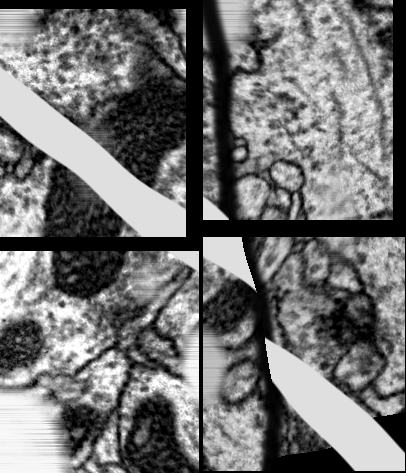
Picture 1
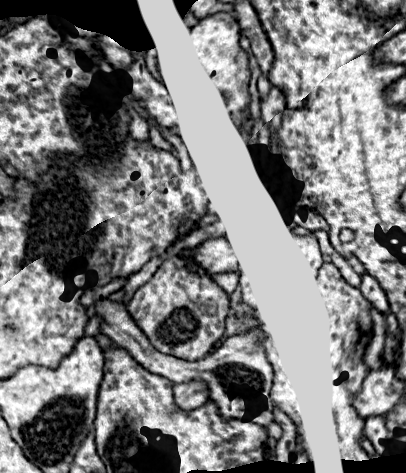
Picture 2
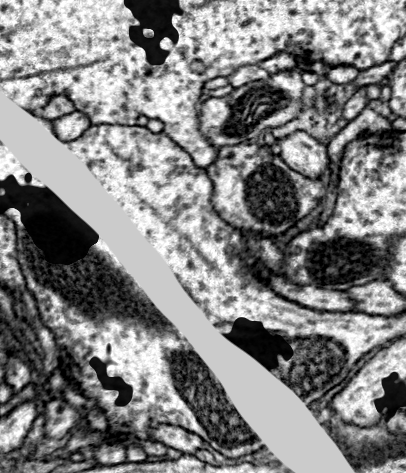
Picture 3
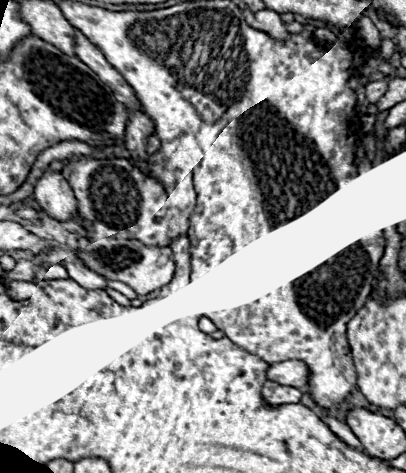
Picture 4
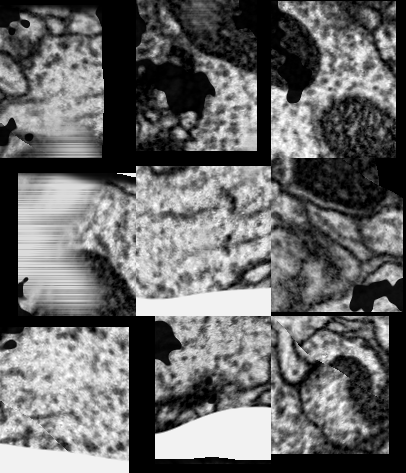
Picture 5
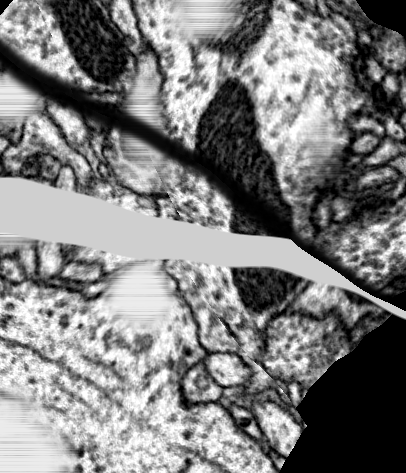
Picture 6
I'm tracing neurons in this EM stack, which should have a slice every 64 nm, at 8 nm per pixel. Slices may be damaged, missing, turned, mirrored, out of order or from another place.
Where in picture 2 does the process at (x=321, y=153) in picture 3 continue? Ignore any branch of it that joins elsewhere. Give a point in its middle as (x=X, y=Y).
(x=189, y=396)

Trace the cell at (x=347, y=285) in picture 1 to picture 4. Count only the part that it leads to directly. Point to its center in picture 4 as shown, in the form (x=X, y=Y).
(x=23, y=290)

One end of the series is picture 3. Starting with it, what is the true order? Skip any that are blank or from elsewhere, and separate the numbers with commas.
3, 4, 6, 5, 1, 2

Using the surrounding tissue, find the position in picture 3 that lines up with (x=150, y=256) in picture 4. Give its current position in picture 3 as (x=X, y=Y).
(x=224, y=133)

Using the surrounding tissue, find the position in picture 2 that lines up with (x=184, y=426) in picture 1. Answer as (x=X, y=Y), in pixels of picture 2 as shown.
(x=152, y=416)

